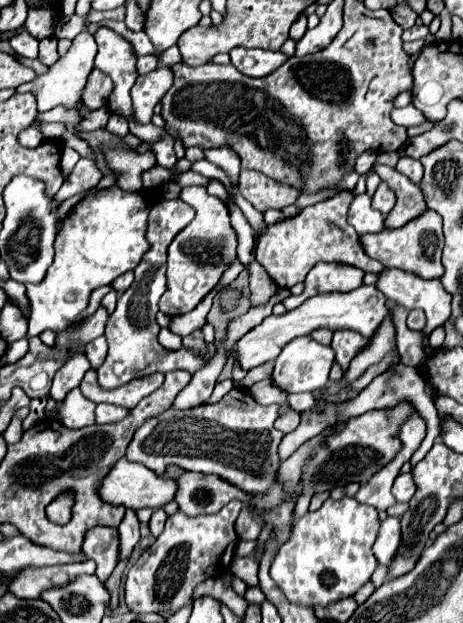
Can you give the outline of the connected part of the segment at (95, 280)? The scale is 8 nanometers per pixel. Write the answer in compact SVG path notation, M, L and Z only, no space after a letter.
M116 185L78 201L68 213L70 219L60 227L56 237L56 257L46 277L38 285L26 285L26 297L32 307L26 339L46 329L64 331L86 307L94 289L110 285L118 275L132 271L148 251L144 237L148 225L148 203L140 193L126 193Z

